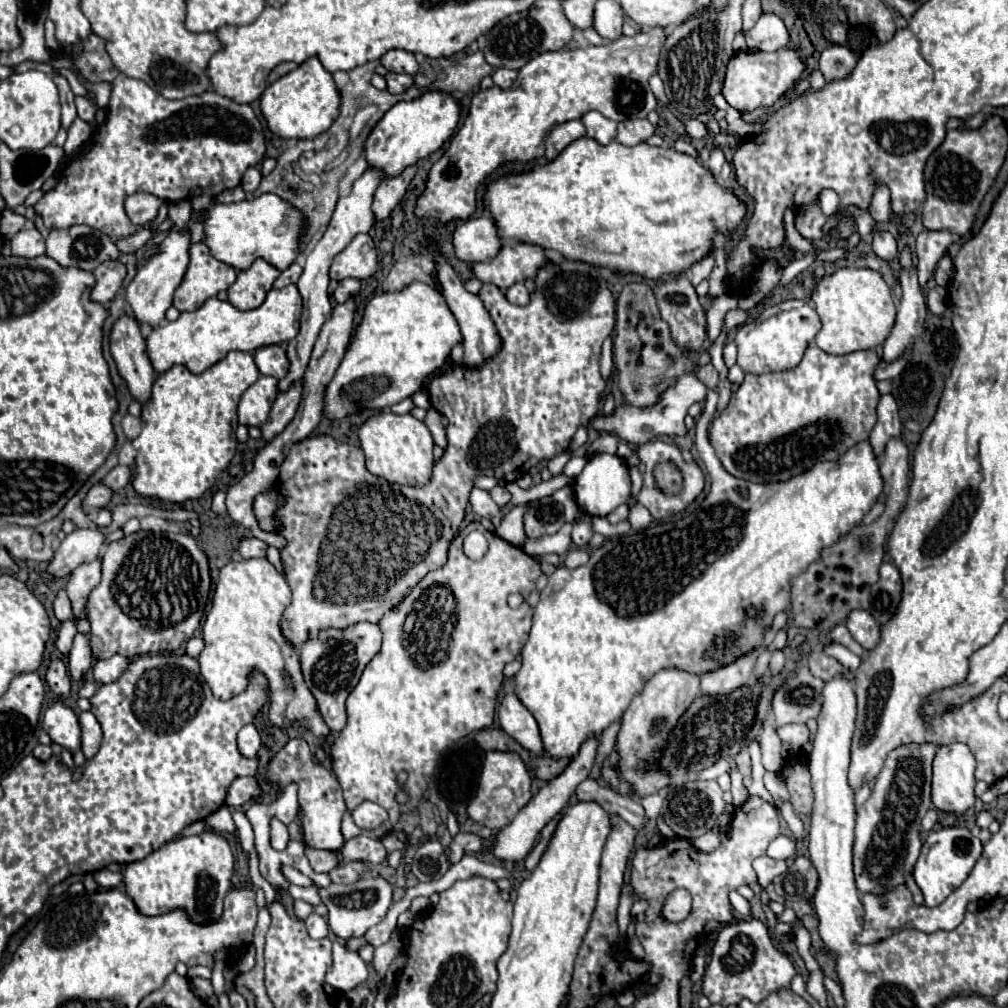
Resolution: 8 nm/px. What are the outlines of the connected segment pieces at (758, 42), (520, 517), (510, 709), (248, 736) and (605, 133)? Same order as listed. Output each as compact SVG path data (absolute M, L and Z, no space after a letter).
M762 14L756 26L744 32L744 36L750 48L760 48L764 52L776 52L790 42L790 34L776 14Z
M512 506L510 512L502 518L502 524L496 528L496 534L514 546L522 546L526 542L526 534L524 534L526 510L528 510L526 506Z
M514 692L506 694L504 700L500 702L498 720L500 728L506 730L512 738L516 738L524 748L528 748L534 754L544 754L538 724Z
M254 724L244 726L238 732L238 750L240 750L240 754L244 758L254 758L258 754L258 748L260 748L260 734L258 734L258 730L254 728Z
M588 112L582 116L582 122L588 130L588 138L596 140L598 144L606 146L616 138L616 122L604 118L600 112Z

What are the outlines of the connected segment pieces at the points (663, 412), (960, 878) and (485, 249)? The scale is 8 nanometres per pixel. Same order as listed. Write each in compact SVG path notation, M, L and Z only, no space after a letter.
M696 368L688 374L682 374L680 378L676 378L674 386L670 386L668 390L662 392L662 396L658 398L658 402L654 406L646 406L646 408L638 408L638 406L630 406L630 404L622 404L618 406L612 414L598 414L594 416L594 420L590 422L594 430L598 430L600 434L612 434L616 438L626 440L628 444L646 444L652 438L658 436L676 436L676 434L686 434L686 426L684 426L684 416L688 412L688 408L694 402L704 402L706 398L706 386L700 382L700 378L696 376Z
M968 828L932 830L928 834L928 838L924 840L920 858L912 870L916 884L924 894L924 906L932 908L932 906L938 906L940 902L944 902L950 896L950 892L968 878L968 874L972 872L972 868L980 860L980 856L982 856L982 842L976 836L972 836L972 832Z
M480 216L470 218L454 232L456 256L464 262L488 262L502 248L494 220Z

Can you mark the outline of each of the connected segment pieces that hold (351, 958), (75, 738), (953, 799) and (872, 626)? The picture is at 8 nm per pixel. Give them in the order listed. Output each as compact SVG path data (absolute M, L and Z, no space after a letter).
M334 942L332 946L332 966L326 972L326 984L340 992L348 992L368 978L368 966L358 956L358 952L344 950L344 944Z
M58 700L44 712L42 728L46 730L46 734L54 744L64 746L72 754L80 750L80 736L82 736L80 722L78 716L72 712L72 708L68 708L64 702Z
M948 744L940 746L934 758L934 778L932 778L932 804L940 812L962 814L964 810L974 806L974 768L976 760L966 744Z
M852 610L846 618L846 628L850 630L852 638L866 650L872 650L872 646L876 646L880 640L880 624L866 610Z

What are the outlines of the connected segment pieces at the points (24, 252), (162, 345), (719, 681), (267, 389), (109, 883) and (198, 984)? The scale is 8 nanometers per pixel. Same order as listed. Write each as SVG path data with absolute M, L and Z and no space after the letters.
M22 228L22 230L12 238L12 254L14 254L14 256L36 258L36 256L42 256L44 252L46 252L44 236L42 236L36 228L32 228L32 230Z
M290 284L280 290L272 288L264 304L248 312L234 308L230 302L210 298L196 312L182 312L176 322L166 322L166 326L160 324L158 328L154 328L150 338L146 338L148 354L158 374L166 372L176 364L184 364L190 372L200 374L218 360L222 360L232 350L254 352L262 346L290 342L300 330L300 314L302 314L302 296L296 284Z
M748 654L748 658L740 658L740 662L734 662L732 666L724 666L720 670L714 670L712 674L704 674L700 678L700 692L704 696L724 696L740 686L750 684L756 656L758 654Z
M260 376L242 396L238 404L238 422L244 426L262 426L268 418L272 402L278 396L278 380Z
M122 865L120 871L118 872L111 872L107 868L104 868L94 872L93 876L99 886L105 889L115 888L122 883L125 867L126 865Z
M194 978L194 980L192 980L192 988L194 988L196 996L201 998L203 1001L207 1001L208 998L214 994L214 989L211 981L203 978Z

